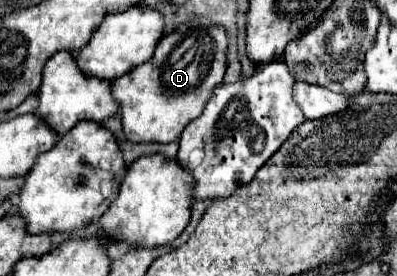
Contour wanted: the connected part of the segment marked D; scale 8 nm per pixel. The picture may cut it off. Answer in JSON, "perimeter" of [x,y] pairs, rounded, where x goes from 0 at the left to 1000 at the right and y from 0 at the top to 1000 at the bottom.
{"perimeter":[[[486,62],[416,127],[390,199],[285,293],[285,351],[305,373],[310,467],[340,518],[431,518],[521,380],[572,250],[572,112],[521,62]]]}

